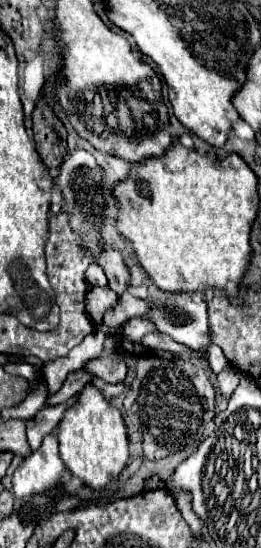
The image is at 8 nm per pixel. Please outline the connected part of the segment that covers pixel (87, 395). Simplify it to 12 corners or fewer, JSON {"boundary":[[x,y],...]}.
{"boundary":[[94,385],[56,437],[72,475],[94,489],[128,463],[122,413]]}

